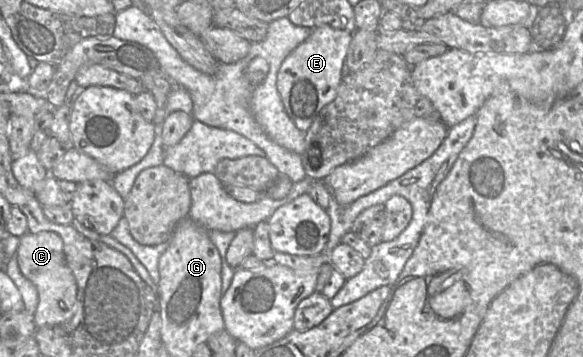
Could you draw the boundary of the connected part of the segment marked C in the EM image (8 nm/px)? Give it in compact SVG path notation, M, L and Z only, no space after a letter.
M49 231L26 233L20 237L16 255L22 274L38 291L38 306L33 313L36 327L66 326L75 310L77 283L67 265L61 237Z

